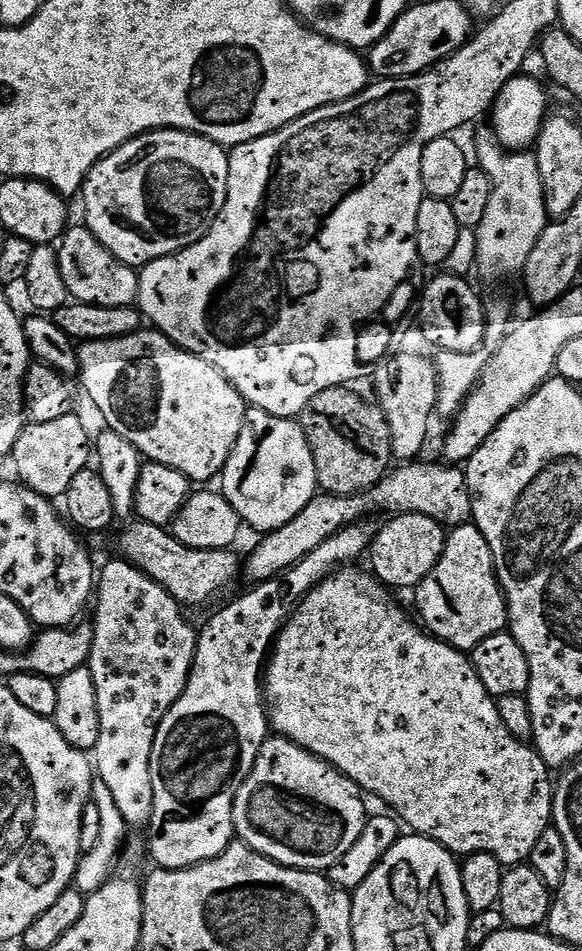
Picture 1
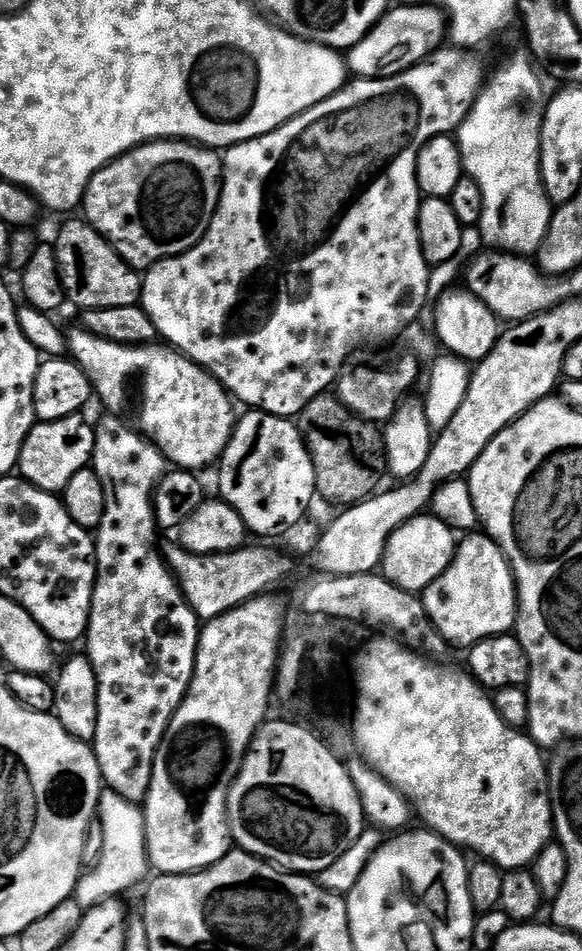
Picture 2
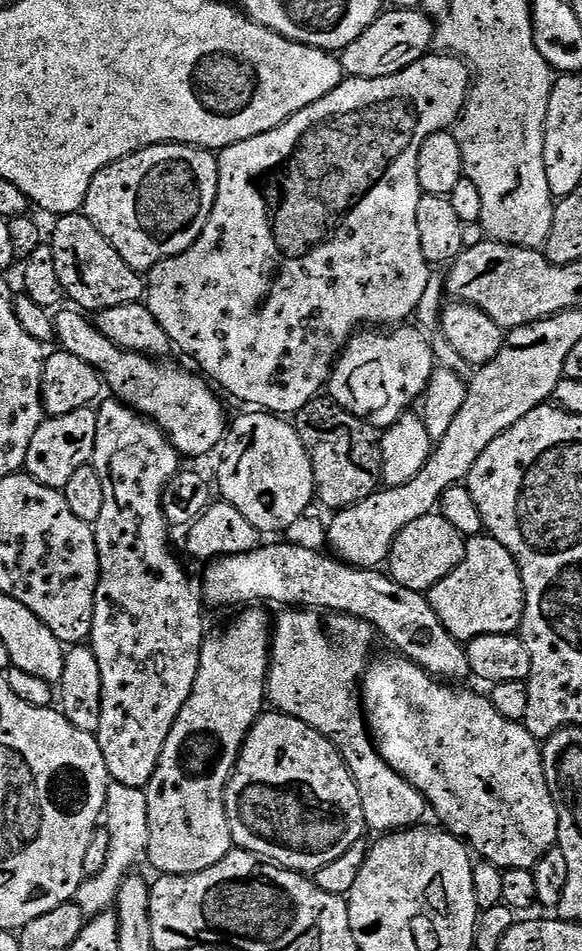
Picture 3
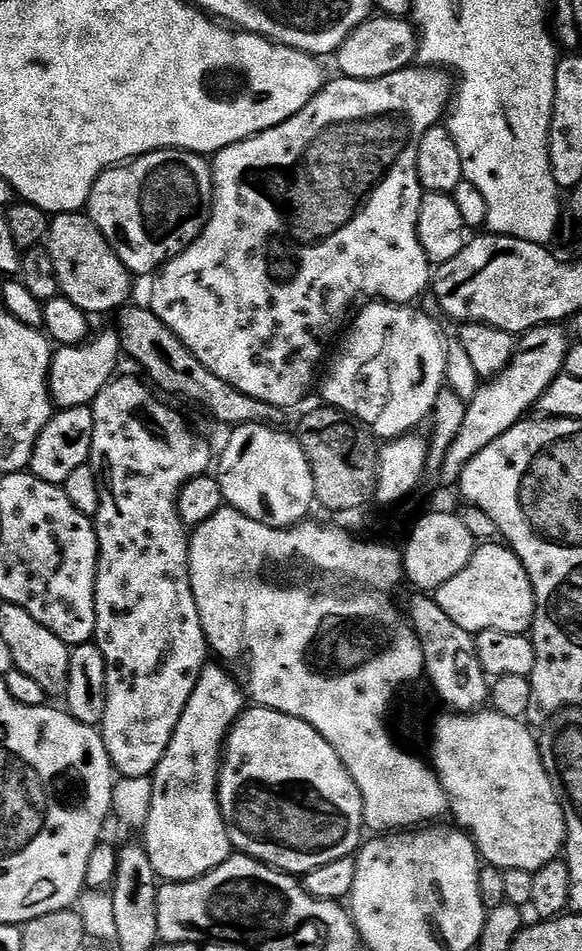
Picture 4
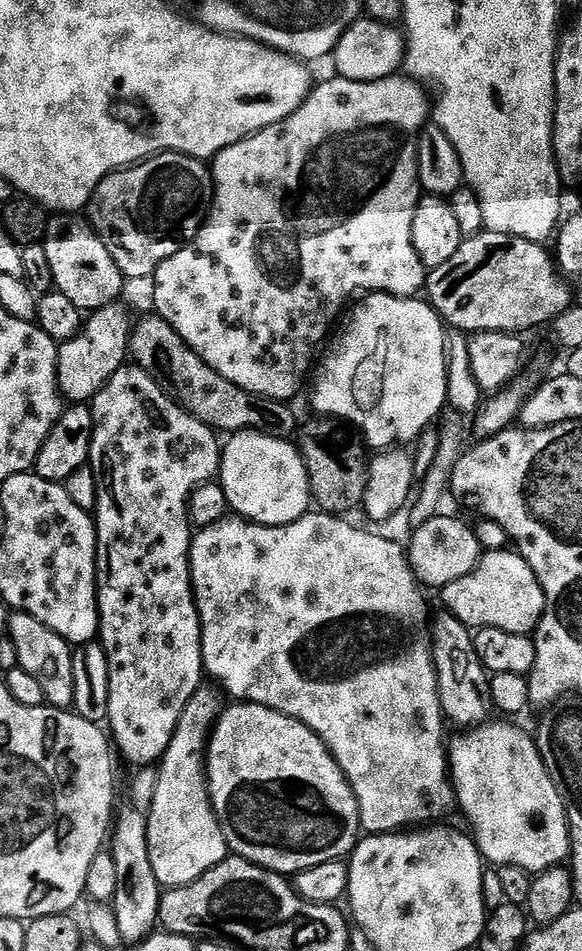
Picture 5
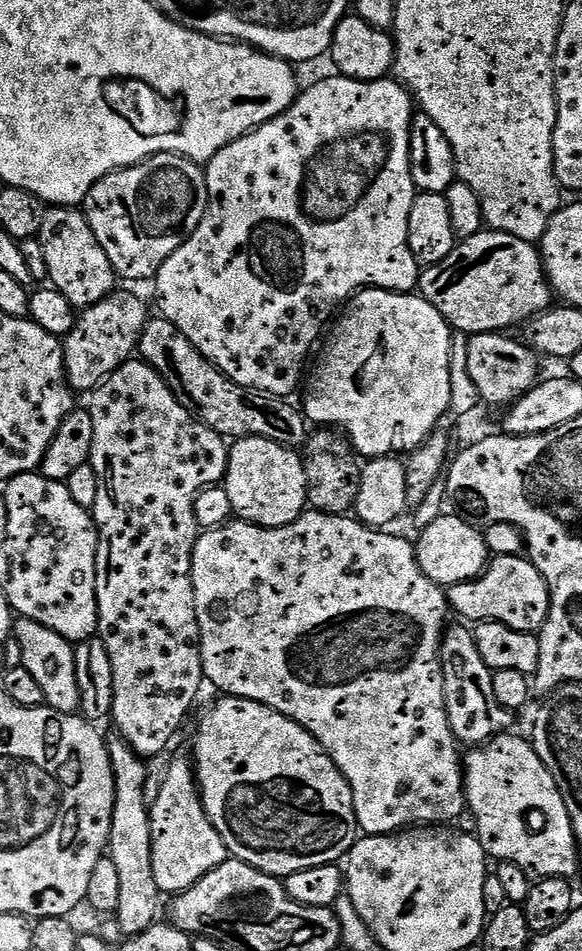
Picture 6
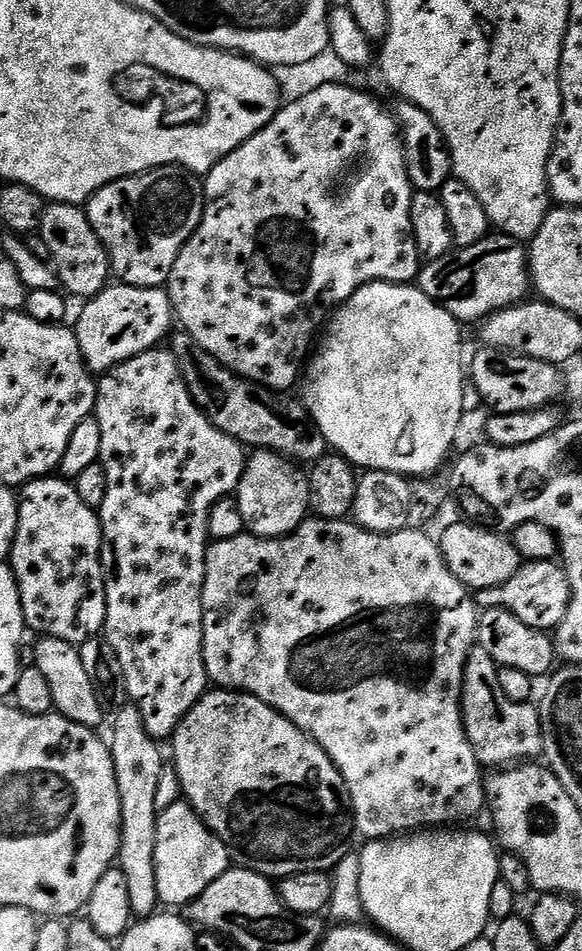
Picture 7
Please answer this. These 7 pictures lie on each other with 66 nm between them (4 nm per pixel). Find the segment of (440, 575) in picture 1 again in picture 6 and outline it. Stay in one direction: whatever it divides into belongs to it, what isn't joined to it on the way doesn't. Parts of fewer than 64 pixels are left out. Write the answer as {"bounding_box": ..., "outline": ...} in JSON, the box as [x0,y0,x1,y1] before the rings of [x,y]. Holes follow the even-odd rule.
{"bounding_box":[446,555,552,633],"outline":[[[523,555],[496,556],[482,575],[447,589],[446,600],[451,611],[461,616],[461,621],[473,620],[473,625],[502,623],[510,630],[539,633],[551,610],[552,598],[542,574]]]}

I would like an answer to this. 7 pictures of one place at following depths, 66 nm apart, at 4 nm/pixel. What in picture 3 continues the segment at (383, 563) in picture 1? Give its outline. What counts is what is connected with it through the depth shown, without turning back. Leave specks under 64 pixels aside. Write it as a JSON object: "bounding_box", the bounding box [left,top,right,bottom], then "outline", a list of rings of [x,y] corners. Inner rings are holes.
{"bounding_box":[386,514,465,594],"outline":[[[433,514],[418,518],[401,530],[392,543],[392,552],[386,561],[387,575],[398,582],[398,586],[406,586],[406,590],[427,594],[462,562],[465,543],[465,536],[454,530],[444,516]]]}

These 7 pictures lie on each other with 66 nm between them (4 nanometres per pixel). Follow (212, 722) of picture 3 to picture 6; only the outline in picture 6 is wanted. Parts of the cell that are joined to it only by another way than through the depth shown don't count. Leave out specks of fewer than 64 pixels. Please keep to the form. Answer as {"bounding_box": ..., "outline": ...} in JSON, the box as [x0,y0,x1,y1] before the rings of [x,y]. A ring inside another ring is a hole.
{"bounding_box":[150,756,229,886],"outline":[[[180,756],[168,768],[168,773],[163,773],[160,781],[160,793],[156,800],[151,801],[150,811],[152,814],[152,861],[154,862],[154,882],[162,882],[162,876],[168,872],[176,872],[176,886],[186,885],[186,872],[192,872],[192,881],[199,882],[210,870],[214,870],[225,860],[229,859],[228,847],[224,839],[218,834],[218,830],[212,824],[204,809],[204,799],[200,796],[200,785],[196,782],[194,764],[191,759]]]}

